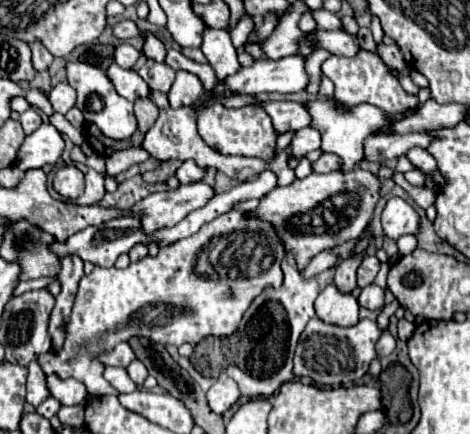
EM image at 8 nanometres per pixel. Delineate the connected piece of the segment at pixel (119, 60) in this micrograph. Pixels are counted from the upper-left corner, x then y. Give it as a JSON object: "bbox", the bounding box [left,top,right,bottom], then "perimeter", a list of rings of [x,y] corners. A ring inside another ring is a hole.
{"bbox":[113,44,141,68],"perimeter":[[[121,44],[121,46],[117,46],[117,48],[115,48],[115,54],[113,54],[115,64],[119,64],[121,68],[133,68],[135,62],[139,60],[139,56],[141,56],[141,52],[139,52],[137,48],[133,48],[131,44]]]}

